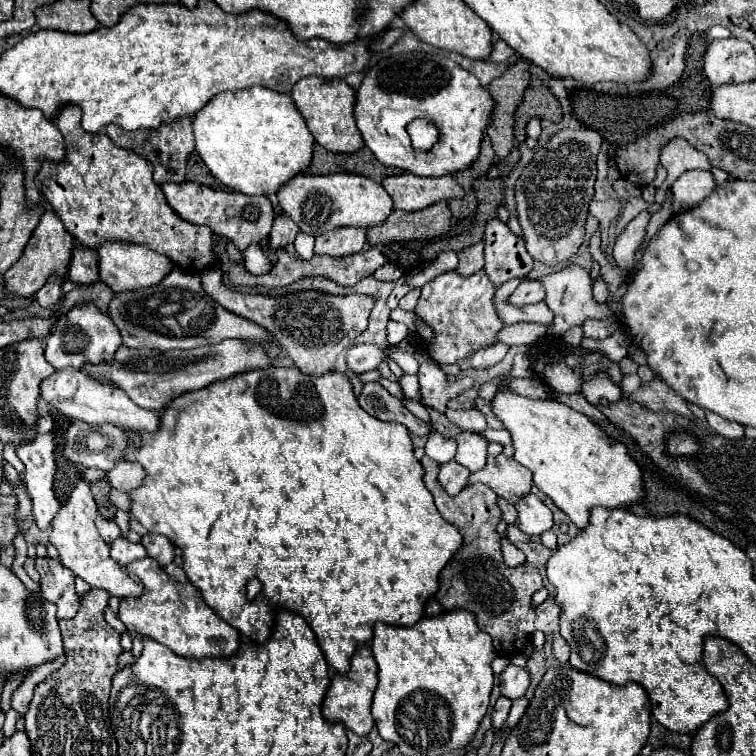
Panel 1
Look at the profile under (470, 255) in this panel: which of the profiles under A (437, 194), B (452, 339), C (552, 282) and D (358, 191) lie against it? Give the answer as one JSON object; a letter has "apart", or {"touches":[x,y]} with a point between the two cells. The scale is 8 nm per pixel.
{"A":"apart","B":{"touches":[466,275]},"C":"apart","D":"apart"}

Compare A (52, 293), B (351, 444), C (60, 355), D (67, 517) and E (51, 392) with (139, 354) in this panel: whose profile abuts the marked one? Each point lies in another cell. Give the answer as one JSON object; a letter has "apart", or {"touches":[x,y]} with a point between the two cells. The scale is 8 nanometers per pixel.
{"A":"apart","B":{"touches":[211,384]},"C":{"touches":[105,362]},"D":"apart","E":{"touches":[132,399]}}

